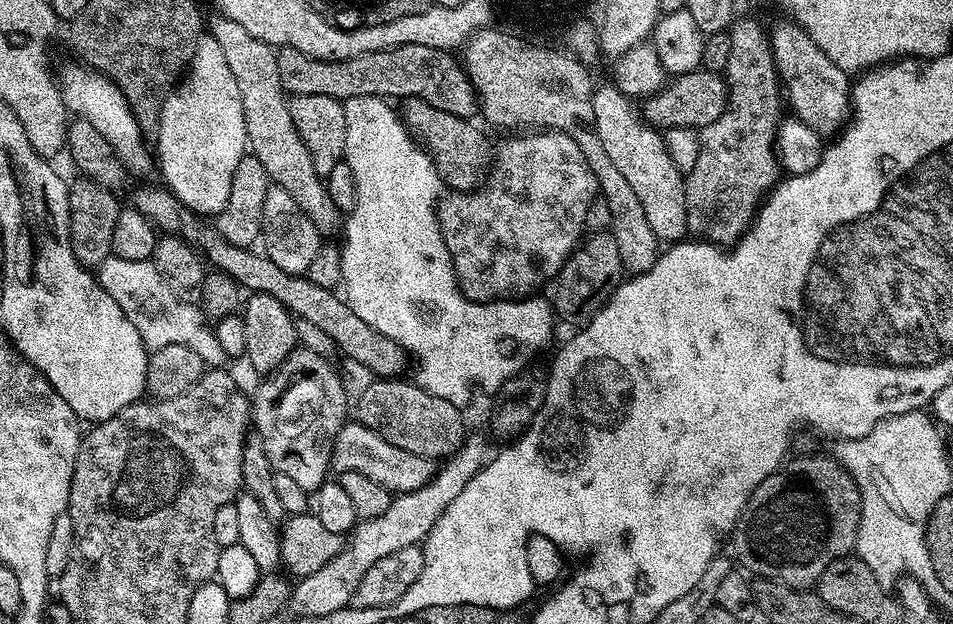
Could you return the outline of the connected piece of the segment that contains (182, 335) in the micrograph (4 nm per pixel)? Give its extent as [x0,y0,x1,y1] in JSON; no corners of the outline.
[98,256,225,369]

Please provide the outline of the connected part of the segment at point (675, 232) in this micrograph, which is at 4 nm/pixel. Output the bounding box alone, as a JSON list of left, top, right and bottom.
[592,82,689,242]

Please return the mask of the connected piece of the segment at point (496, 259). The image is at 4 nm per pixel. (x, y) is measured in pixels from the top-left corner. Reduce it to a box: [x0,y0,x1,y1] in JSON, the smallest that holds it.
[438,130,598,300]

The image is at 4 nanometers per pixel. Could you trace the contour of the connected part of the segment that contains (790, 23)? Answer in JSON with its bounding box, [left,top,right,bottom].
[770,18,850,137]

